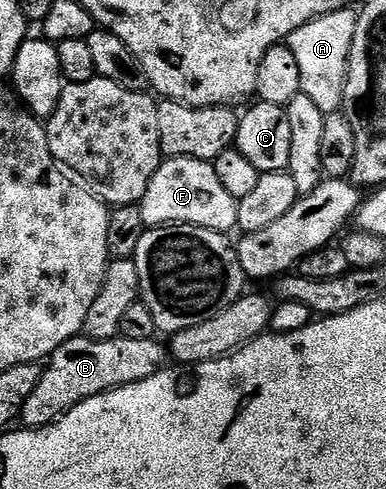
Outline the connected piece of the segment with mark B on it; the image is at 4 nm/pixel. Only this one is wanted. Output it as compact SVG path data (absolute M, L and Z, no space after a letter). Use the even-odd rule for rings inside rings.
M81 335L62 343L62 347L47 358L38 387L34 387L30 399L26 399L19 420L27 428L40 429L51 421L59 421L63 413L69 413L75 405L94 395L150 379L150 375L159 373L170 361L169 350L165 346L163 349L158 342L156 339L126 339L122 336L99 341Z

